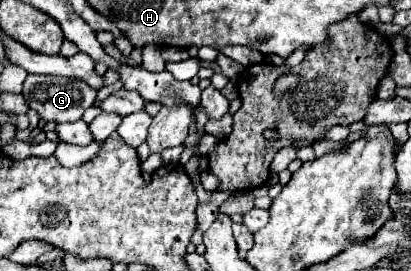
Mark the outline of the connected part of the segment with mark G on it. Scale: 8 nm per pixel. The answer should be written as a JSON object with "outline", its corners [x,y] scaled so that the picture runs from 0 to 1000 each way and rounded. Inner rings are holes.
{"outline":[[[71,273],[56,310],[56,354],[80,406],[90,406],[95,435],[114,450],[182,450],[197,421],[231,376],[236,332],[187,288],[153,288],[153,280],[80,280]]]}

